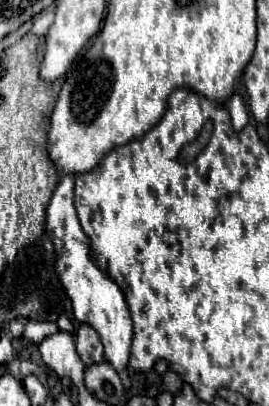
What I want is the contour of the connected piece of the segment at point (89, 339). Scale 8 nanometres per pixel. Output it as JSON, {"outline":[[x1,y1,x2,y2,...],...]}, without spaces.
{"outline":[[80,325,76,331,76,351,80,355,80,359,84,361,84,365,90,363,100,363,104,359,104,351,102,351,102,343,98,333,90,327,90,325]]}

